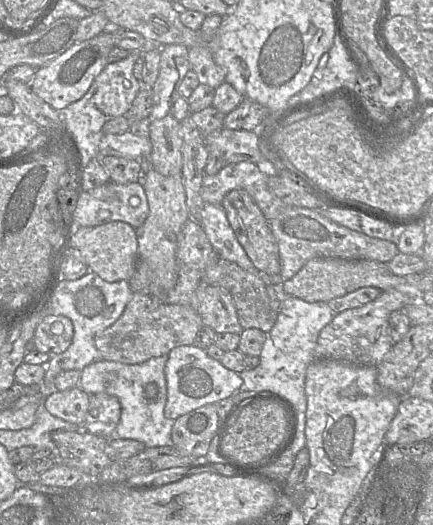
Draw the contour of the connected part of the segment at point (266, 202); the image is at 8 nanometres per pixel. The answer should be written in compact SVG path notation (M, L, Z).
M242 161L238 163L228 164L220 172L218 172L217 174L213 176L208 176L204 174L203 181L202 181L202 187L201 187L201 198L205 203L210 203L210 204L221 206L223 198L230 191L236 190L236 189L244 189L249 193L253 201L259 207L259 209L261 210L266 220L270 221L276 218L286 206L291 206L291 205L284 204L278 197L276 197L272 193L272 191L270 190L268 186L268 177L269 175L267 173L261 171L259 167L255 163L252 163L252 162Z

